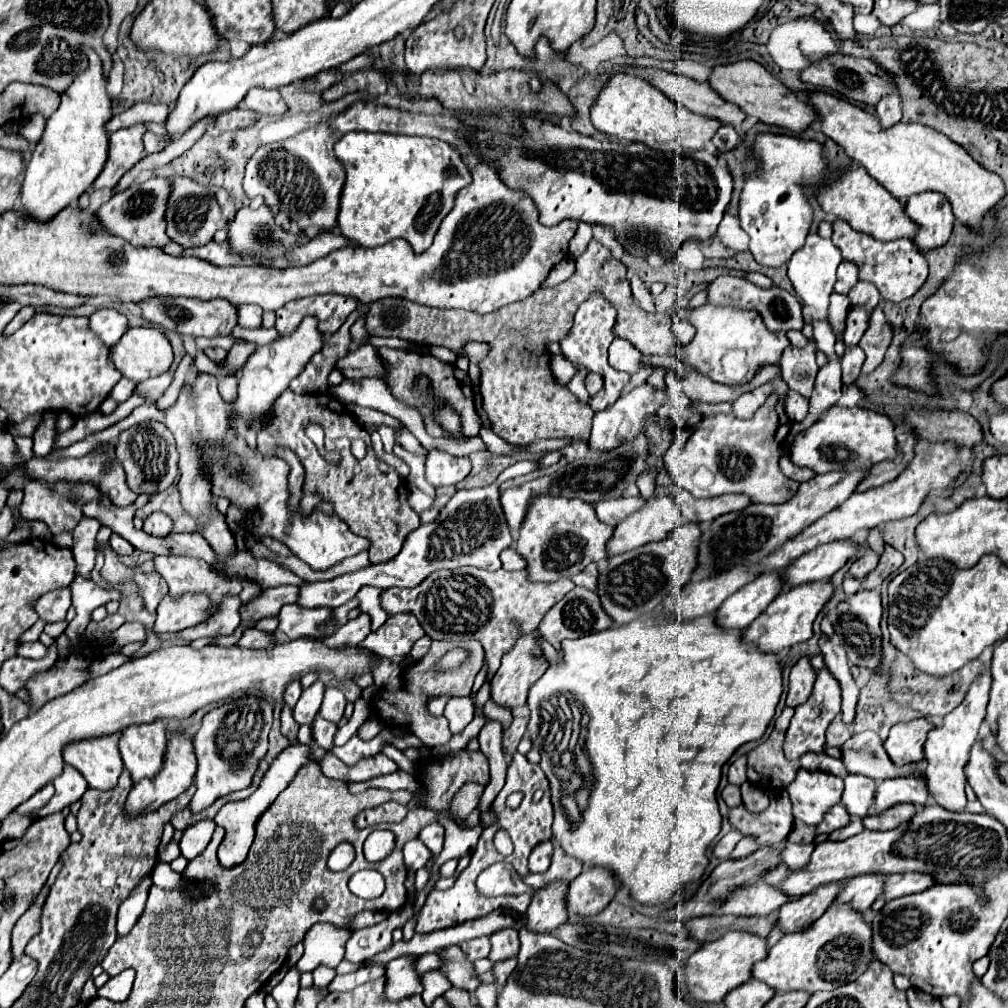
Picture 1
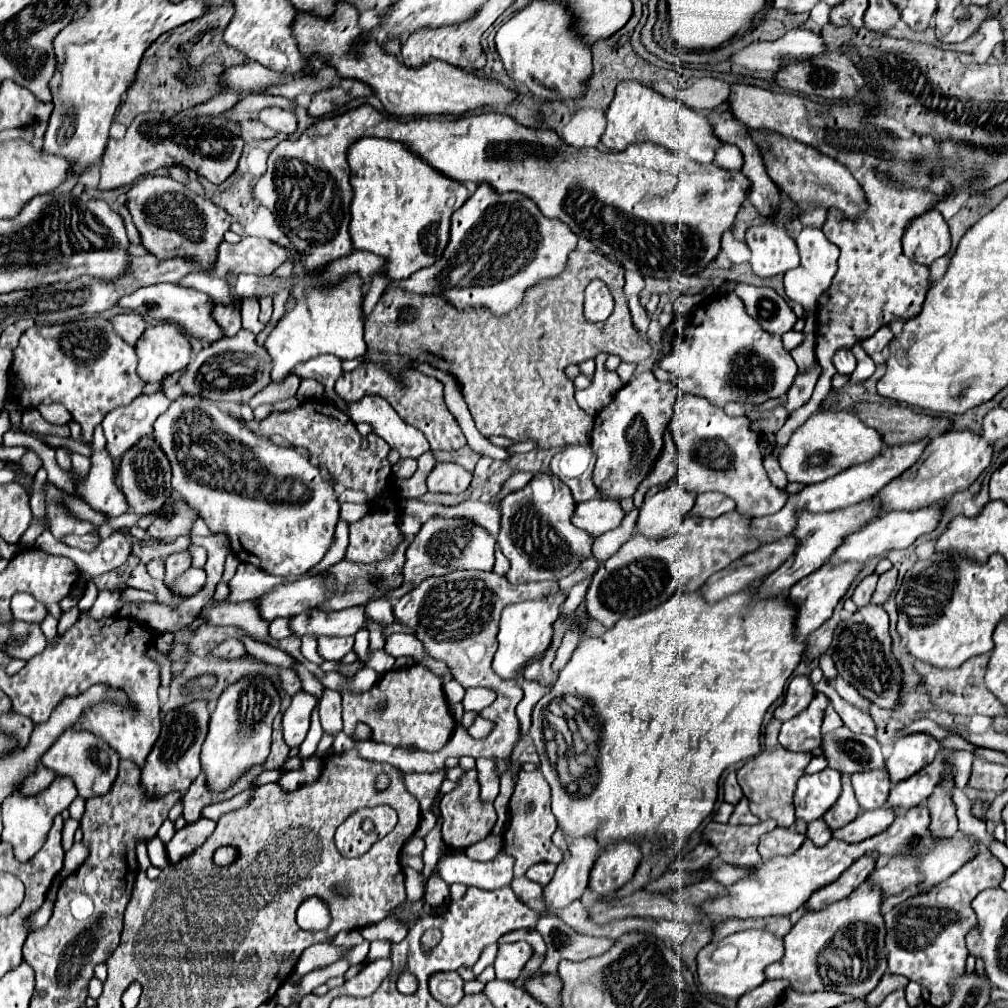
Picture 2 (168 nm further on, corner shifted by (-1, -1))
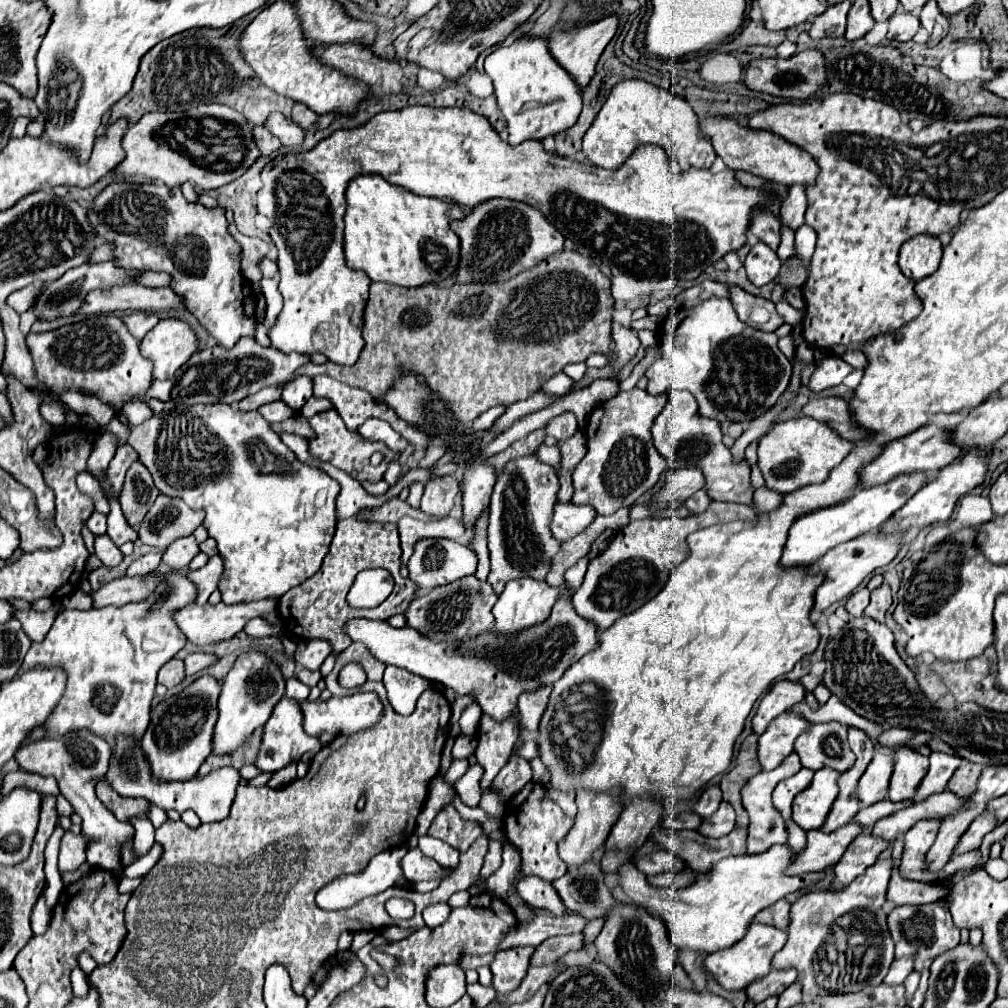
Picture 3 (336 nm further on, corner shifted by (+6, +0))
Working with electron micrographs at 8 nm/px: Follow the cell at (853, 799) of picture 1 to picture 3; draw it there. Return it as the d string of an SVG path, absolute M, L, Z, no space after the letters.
M874 754L866 772L860 776L856 784L856 792L862 806L876 804L886 798L886 788L890 780L894 760L890 754Z

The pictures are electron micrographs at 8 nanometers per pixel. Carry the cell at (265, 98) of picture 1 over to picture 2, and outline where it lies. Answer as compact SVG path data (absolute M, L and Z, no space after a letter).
M267 107L261 111L259 115L261 123L265 123L267 127L271 127L277 133L285 133L285 135L293 135L297 131L297 119L295 113L279 109L279 107Z

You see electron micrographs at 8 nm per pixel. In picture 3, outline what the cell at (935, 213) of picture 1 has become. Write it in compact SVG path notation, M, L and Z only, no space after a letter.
M918 234L906 240L900 248L900 268L906 276L922 280L930 276L942 258L942 244L938 236Z

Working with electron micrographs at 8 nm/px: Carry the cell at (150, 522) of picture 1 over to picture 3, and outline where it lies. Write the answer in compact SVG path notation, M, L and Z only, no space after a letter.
M160 494L144 520L138 524L138 536L148 546L168 548L176 538L190 536L202 520L202 510L190 508L180 498Z

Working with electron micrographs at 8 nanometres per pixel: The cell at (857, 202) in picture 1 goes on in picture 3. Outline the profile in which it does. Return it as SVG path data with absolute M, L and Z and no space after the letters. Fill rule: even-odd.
M724 116L700 120L700 128L702 128L702 134L712 140L716 154L724 160L724 164L730 170L748 170L764 180L778 182L778 184L784 182L786 186L794 186L794 184L812 186L818 178L816 160L796 144L790 144L772 132L740 126L736 120L724 118ZM780 164L786 164L788 168L780 168Z

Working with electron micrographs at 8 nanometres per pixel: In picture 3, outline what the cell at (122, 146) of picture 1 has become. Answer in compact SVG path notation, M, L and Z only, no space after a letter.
M222 104L198 106L186 112L148 112L136 124L128 126L122 138L122 148L126 152L126 158L112 170L116 176L140 174L160 180L166 186L180 186L184 182L190 182L194 186L200 186L202 190L214 190L236 180L260 156L252 140L252 128L248 126L246 118L240 112Z

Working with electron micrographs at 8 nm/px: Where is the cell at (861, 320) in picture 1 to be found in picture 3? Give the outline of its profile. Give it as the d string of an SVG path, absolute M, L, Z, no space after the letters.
M826 356L816 366L816 372L812 374L808 388L814 390L814 392L820 392L820 390L838 386L850 372L852 372L852 366L848 362L844 362L838 356Z

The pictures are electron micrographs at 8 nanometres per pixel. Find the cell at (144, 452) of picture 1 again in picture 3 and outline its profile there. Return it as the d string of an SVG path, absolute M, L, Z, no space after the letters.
M136 460L126 472L124 486L120 492L120 504L122 512L130 526L138 526L138 522L146 516L154 500L158 498L158 488L154 486L152 474L146 470L146 466Z

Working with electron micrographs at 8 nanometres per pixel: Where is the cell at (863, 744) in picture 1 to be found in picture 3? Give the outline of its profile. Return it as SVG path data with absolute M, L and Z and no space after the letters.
M840 722L814 724L810 732L798 736L794 750L800 756L802 766L820 770L824 766L844 772L856 760L846 740L846 726Z

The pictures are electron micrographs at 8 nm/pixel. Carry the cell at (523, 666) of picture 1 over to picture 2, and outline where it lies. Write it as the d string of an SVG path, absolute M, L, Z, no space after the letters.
M557 591L557 593L551 593L549 597L513 603L503 609L501 623L499 623L499 635L497 635L499 649L493 659L493 669L503 681L515 681L519 677L517 667L547 649L547 645L553 639L553 623L559 619L563 601L565 601L565 593Z

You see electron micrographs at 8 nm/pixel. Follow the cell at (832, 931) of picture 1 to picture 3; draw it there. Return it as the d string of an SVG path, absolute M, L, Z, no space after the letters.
M876 862L862 876L858 876L850 886L842 890L822 890L798 898L790 908L788 940L784 948L774 956L774 970L798 970L798 982L802 984L804 996L828 996L828 994L846 994L860 992L868 986L882 984L892 960L894 960L894 942L888 934L886 914L882 912L888 880L892 872L892 862Z

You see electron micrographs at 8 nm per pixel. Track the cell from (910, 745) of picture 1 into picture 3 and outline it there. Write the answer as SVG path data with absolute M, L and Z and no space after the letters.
M898 746L894 750L894 772L890 778L888 798L890 800L908 800L914 798L914 788L918 786L918 780L926 774L928 758L916 752L910 746Z

